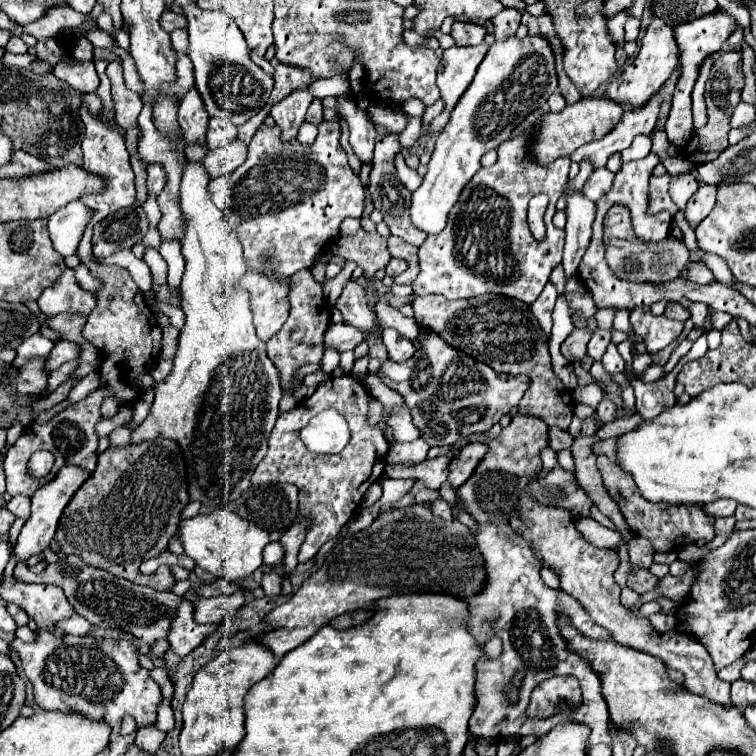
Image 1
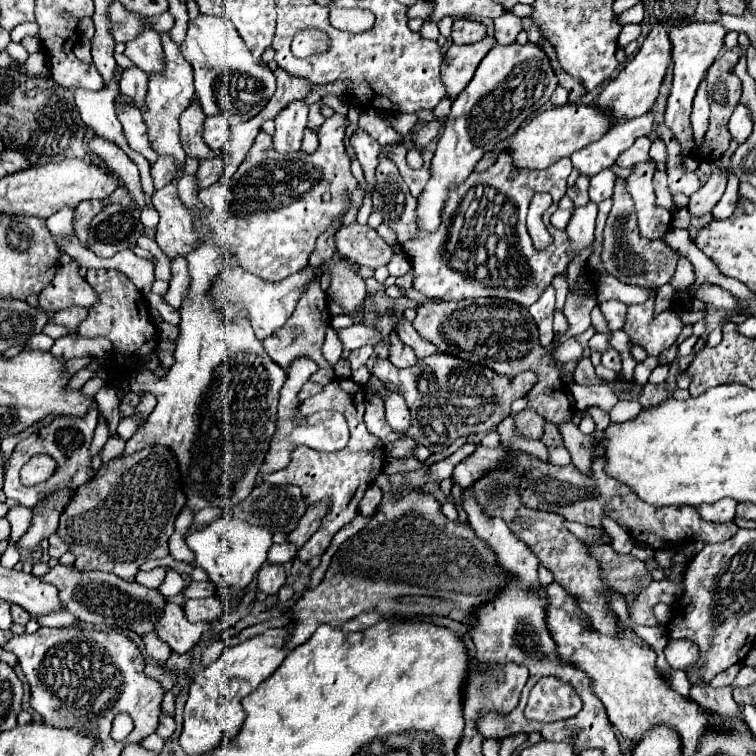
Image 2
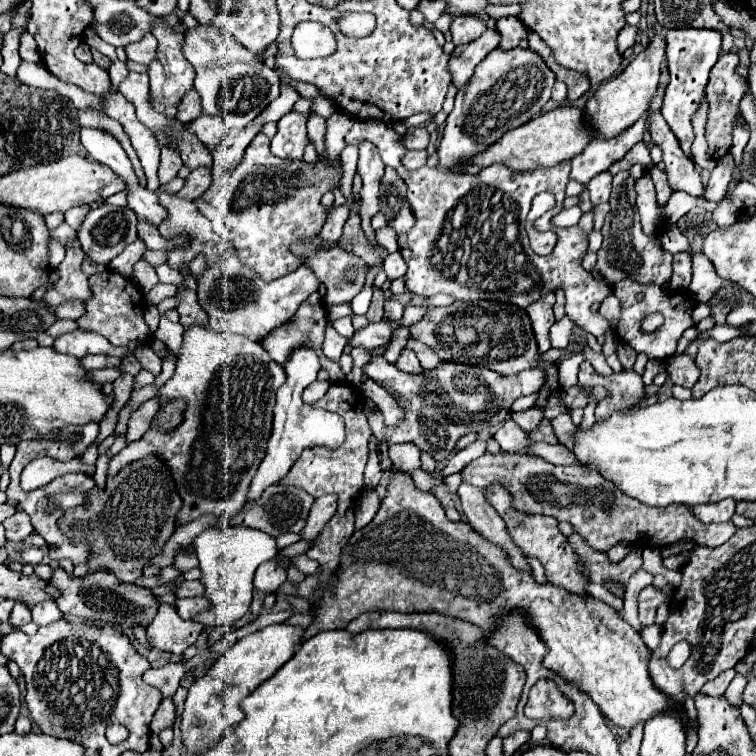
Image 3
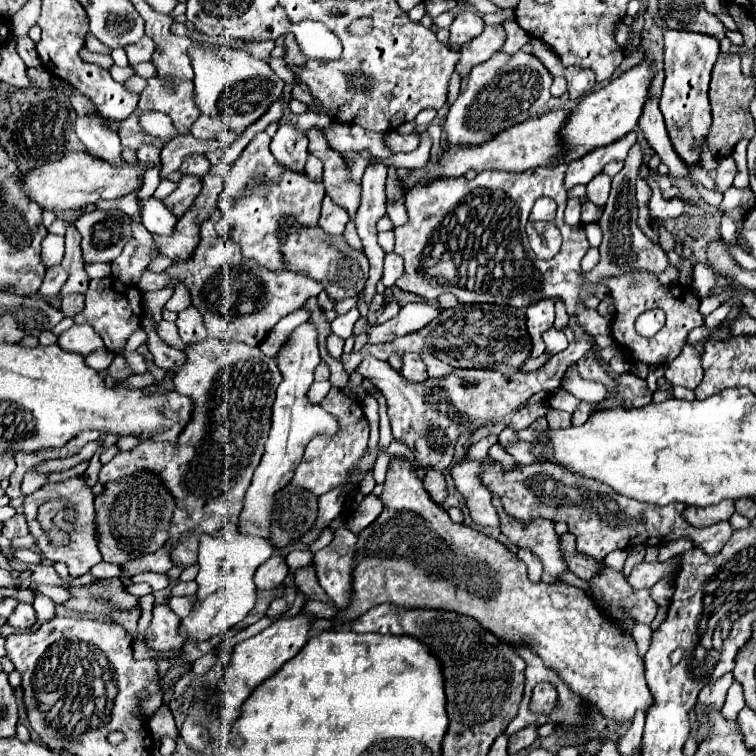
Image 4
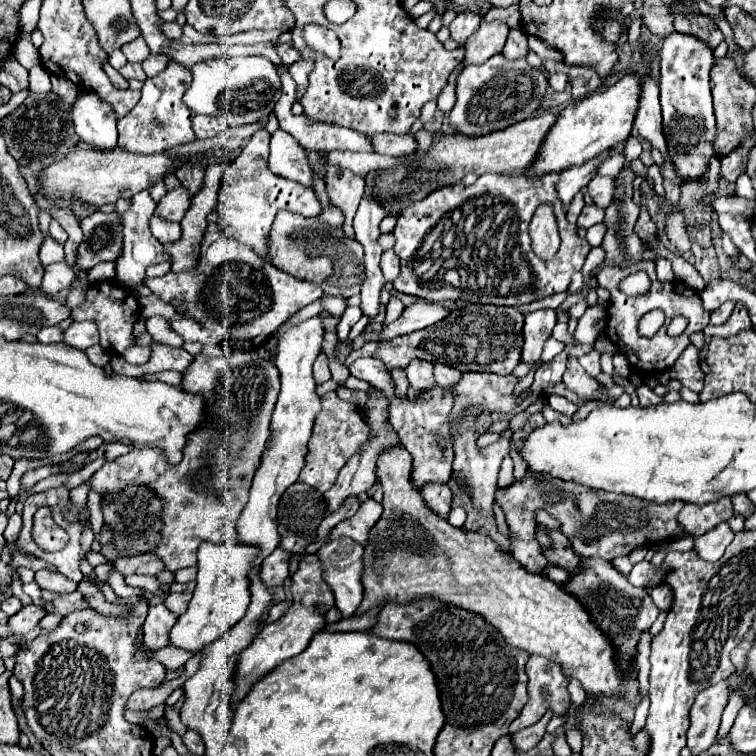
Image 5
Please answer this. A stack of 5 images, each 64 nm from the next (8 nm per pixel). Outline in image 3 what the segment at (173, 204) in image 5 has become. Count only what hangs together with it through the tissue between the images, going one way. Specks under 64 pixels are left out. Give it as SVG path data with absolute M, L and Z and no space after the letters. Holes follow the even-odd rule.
M196 168L186 178L186 188L178 196L186 200L196 200L210 188L210 184L212 184L212 168Z

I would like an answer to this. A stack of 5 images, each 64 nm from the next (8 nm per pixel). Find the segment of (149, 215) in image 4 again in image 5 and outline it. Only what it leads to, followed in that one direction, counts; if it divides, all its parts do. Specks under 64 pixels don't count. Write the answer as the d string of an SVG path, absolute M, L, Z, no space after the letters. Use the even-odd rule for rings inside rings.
M154 216L154 218L150 220L150 232L152 232L160 242L174 242L174 240L180 238L180 224Z

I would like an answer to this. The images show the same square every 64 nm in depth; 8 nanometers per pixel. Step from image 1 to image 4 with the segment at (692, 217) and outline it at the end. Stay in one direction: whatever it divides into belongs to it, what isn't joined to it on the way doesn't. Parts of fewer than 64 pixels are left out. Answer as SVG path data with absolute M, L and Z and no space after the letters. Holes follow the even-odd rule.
M726 156L720 160L718 168L716 168L716 178L714 178L714 188L716 192L726 192L732 186L732 180L736 176L736 164L732 160L732 156Z

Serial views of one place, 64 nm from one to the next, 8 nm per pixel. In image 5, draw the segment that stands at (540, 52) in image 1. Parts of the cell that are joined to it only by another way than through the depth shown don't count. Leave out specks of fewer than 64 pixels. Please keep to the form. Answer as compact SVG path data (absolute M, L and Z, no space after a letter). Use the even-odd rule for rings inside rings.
M504 54L492 56L480 66L462 70L456 82L456 104L450 112L450 126L454 134L486 136L500 128L508 128L538 112L548 94L548 78L542 70L532 68L526 58L508 60Z

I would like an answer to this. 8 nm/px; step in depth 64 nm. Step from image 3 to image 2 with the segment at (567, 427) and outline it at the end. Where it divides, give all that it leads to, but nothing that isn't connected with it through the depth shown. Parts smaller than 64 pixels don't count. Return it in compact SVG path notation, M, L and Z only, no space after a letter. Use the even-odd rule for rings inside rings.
M572 422L570 424L560 424L558 428L564 436L564 446L572 454L572 464L586 476L590 472L590 466L592 466L594 450L596 450L596 446L598 446L598 442L602 440L604 434L600 434L600 432L594 432L592 436L582 434L578 430L578 426L574 426Z

